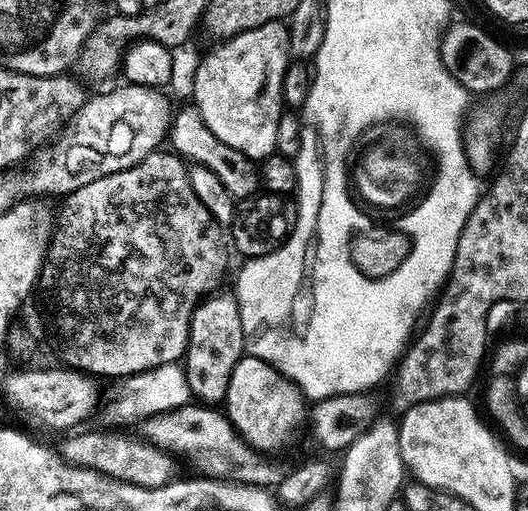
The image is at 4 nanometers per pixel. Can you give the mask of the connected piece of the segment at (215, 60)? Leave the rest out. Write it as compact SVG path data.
M283 21L271 22L270 24L262 24L262 28L250 28L250 32L242 32L233 38L223 39L216 47L208 54L208 59L201 64L196 70L196 79L192 82L192 94L194 105L200 111L202 120L206 120L206 126L214 132L214 136L218 136L218 140L222 140L222 144L230 144L230 148L234 148L238 152L245 154L247 158L259 160L277 153L275 137L278 136L278 124L282 115L283 100L283 80L287 75L287 70L290 67L290 57L288 51L288 26Z

